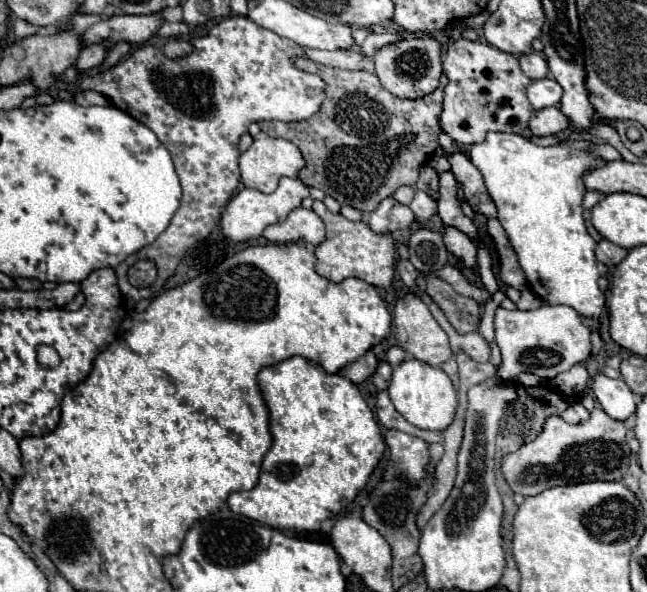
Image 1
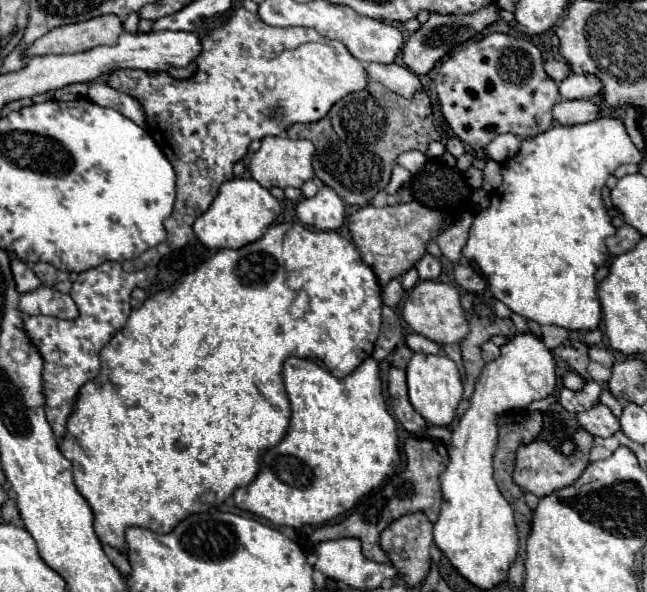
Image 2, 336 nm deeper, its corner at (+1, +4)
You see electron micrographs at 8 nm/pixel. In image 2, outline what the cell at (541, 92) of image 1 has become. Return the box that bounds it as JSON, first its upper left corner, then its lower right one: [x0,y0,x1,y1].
[560,74,602,100]

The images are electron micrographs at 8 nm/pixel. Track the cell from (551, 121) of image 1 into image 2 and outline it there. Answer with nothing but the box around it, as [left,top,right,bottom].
[552,100,600,124]

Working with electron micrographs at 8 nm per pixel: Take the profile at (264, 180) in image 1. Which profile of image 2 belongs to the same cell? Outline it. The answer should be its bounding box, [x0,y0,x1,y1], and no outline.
[250,136,316,188]

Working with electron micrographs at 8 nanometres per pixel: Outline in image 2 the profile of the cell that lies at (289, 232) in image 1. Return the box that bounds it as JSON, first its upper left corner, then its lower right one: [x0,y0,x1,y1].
[296,186,344,230]

